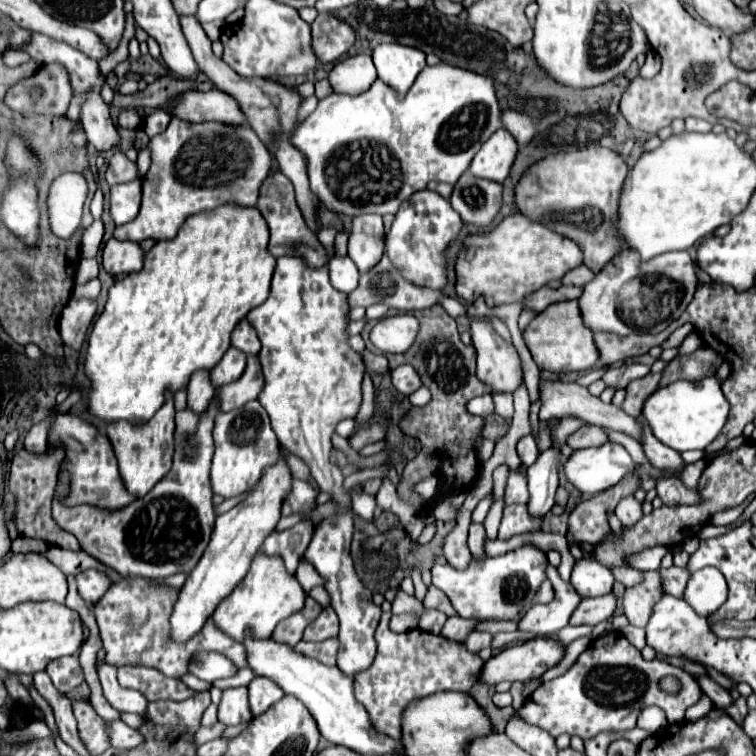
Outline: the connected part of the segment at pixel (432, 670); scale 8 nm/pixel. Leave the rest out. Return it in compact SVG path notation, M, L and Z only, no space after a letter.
M382 613L380 625L376 629L376 659L368 671L356 675L354 695L366 707L376 731L392 739L400 739L402 711L412 699L428 697L438 691L470 691L476 683L472 679L478 677L478 671L482 667L482 659L478 653L468 651L464 643L444 639L442 635L432 635L418 629L394 633L390 631L388 621L390 613Z

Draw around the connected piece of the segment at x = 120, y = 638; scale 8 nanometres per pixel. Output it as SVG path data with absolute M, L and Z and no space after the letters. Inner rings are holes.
M124 577L116 581L94 605L96 623L106 649L106 663L114 667L144 665L158 669L166 677L182 677L188 673L188 665L194 659L194 653L218 651L232 659L236 667L246 667L244 647L234 639L228 639L228 635L224 635L216 623L212 623L212 617L208 617L208 623L204 623L202 631L196 633L188 643L168 643L168 619L172 615L172 603L176 603L178 593L180 589L146 577Z

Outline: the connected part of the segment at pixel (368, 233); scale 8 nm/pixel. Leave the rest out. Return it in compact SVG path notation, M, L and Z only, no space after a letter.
M380 215L352 217L348 257L356 263L360 273L372 269L384 253L384 227Z

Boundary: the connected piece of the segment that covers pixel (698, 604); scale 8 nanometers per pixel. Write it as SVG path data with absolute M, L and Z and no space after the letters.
M704 567L696 571L684 591L684 601L702 617L708 617L726 601L728 585L716 567Z

